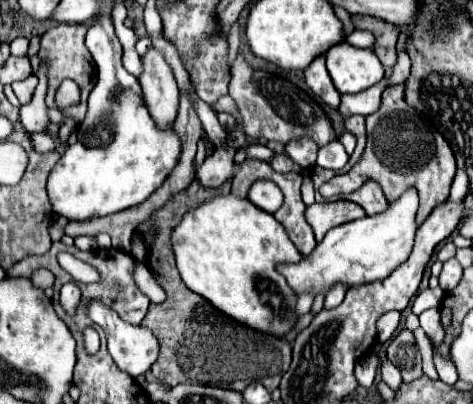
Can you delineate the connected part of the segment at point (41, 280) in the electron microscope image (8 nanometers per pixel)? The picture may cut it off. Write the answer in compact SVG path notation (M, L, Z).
M39 269L31 276L31 282L37 288L45 290L52 287L55 281L54 275L47 269Z

